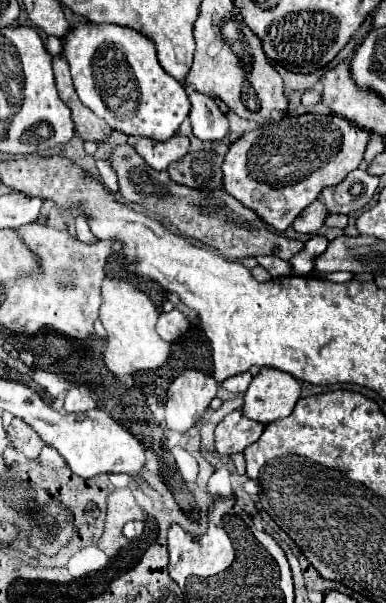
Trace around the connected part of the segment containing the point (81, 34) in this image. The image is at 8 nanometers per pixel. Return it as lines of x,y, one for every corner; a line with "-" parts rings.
79,22
63,38
63,58
69,64
77,96
87,108
91,108
99,118
103,118
113,130
119,130
129,136
147,136
153,140
167,140
177,132
177,128
189,114
189,98
185,88
163,70
155,50
157,48
151,38
143,38
135,30
129,30
127,26
117,26
117,24

